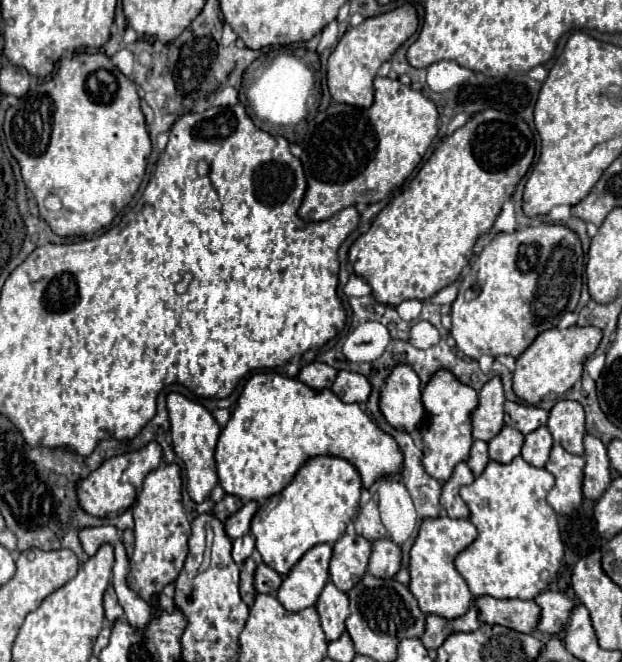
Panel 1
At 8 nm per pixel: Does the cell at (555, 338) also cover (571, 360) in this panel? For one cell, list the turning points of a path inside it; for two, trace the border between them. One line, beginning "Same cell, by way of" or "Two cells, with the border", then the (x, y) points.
Same cell, by way of (562, 350)

